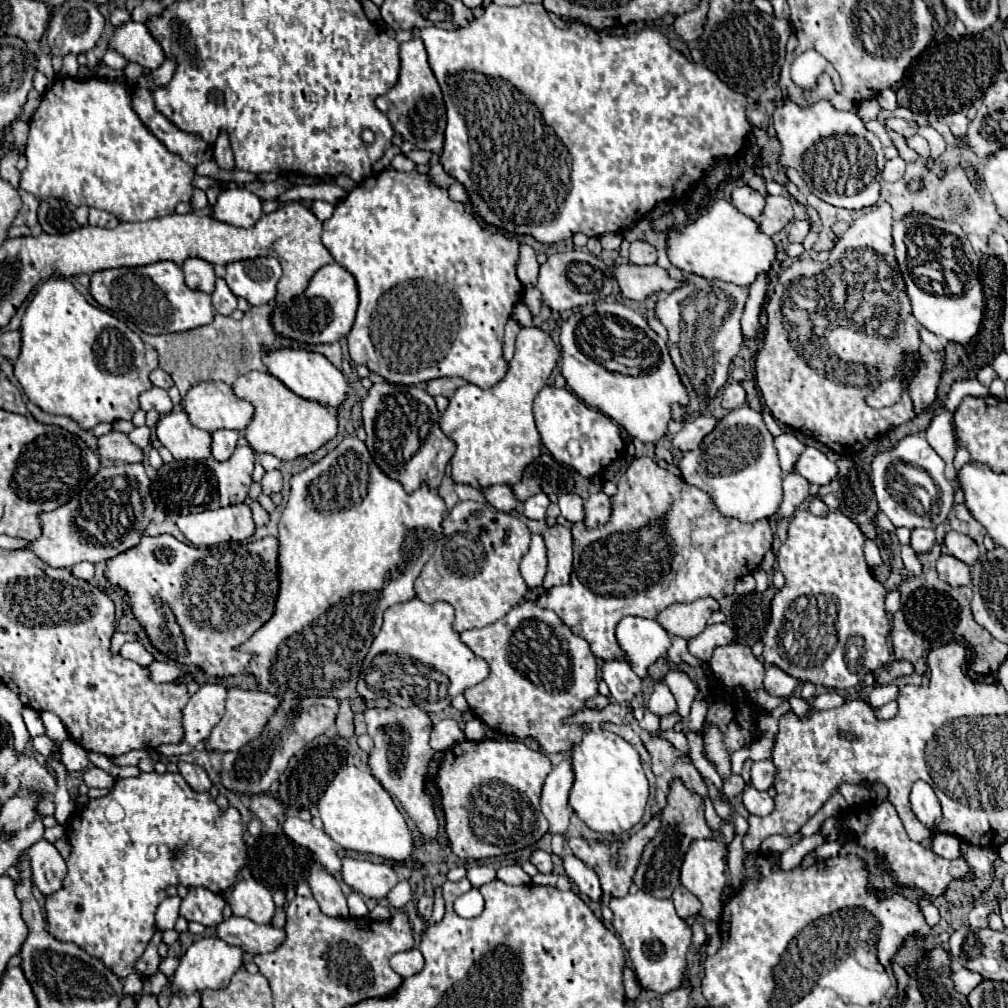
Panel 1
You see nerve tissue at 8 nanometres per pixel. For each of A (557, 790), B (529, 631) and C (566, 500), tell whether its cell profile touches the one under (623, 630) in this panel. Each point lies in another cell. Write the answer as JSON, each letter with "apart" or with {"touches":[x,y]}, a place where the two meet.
{"A":"apart","B":"apart","C":"apart"}

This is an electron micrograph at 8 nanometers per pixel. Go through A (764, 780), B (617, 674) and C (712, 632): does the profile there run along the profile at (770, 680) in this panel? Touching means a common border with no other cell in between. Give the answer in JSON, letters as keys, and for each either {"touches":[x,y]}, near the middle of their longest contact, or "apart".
{"A":"apart","B":"apart","C":"apart"}

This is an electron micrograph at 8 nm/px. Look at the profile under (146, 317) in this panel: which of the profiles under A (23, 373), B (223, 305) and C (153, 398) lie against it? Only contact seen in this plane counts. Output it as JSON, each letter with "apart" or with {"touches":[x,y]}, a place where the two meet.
{"A":{"touches":[114,315]},"B":{"touches":[212,304]},"C":"apart"}

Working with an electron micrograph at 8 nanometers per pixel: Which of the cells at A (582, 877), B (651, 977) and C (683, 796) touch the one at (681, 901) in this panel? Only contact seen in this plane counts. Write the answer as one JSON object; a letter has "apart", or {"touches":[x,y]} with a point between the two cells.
{"A":"apart","B":{"touches":[675,911]},"C":{"touches":[672,891]}}

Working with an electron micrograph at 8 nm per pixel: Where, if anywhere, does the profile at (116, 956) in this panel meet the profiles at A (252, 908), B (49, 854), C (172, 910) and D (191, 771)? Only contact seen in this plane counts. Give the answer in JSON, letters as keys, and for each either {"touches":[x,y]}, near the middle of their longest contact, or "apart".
{"A":{"touches":[234,884]},"B":{"touches":[62,880]},"C":{"touches":[156,910]},"D":{"touches":[190,786]}}

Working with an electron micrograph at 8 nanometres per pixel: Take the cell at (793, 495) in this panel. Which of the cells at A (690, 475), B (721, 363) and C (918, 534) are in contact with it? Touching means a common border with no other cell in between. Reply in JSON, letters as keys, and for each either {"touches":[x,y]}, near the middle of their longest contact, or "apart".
{"A":{"touches":[781,494]},"B":"apart","C":"apart"}

